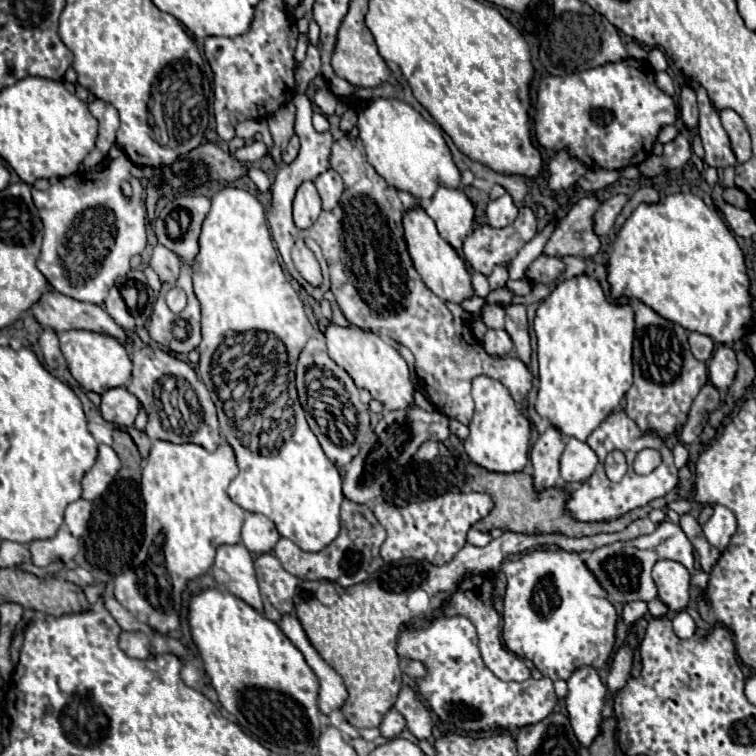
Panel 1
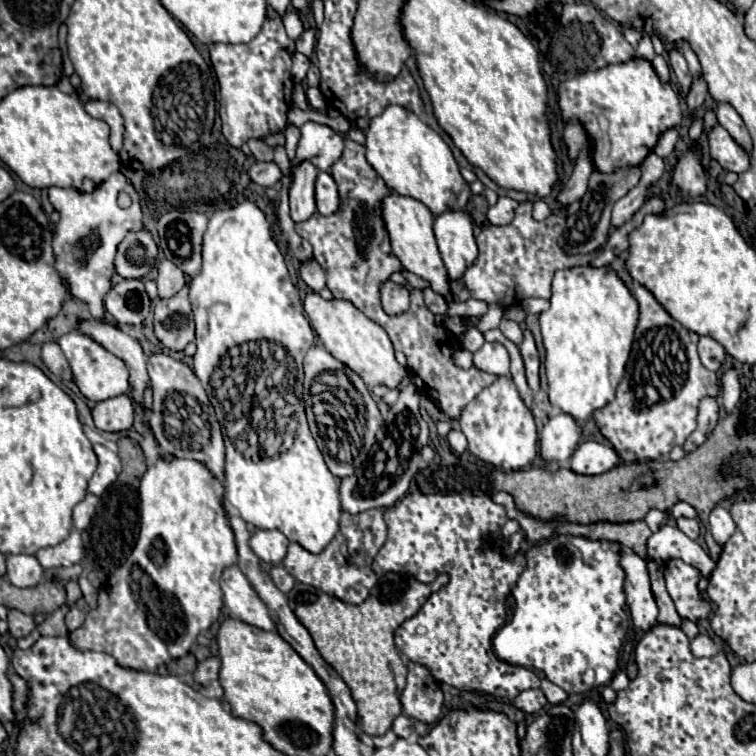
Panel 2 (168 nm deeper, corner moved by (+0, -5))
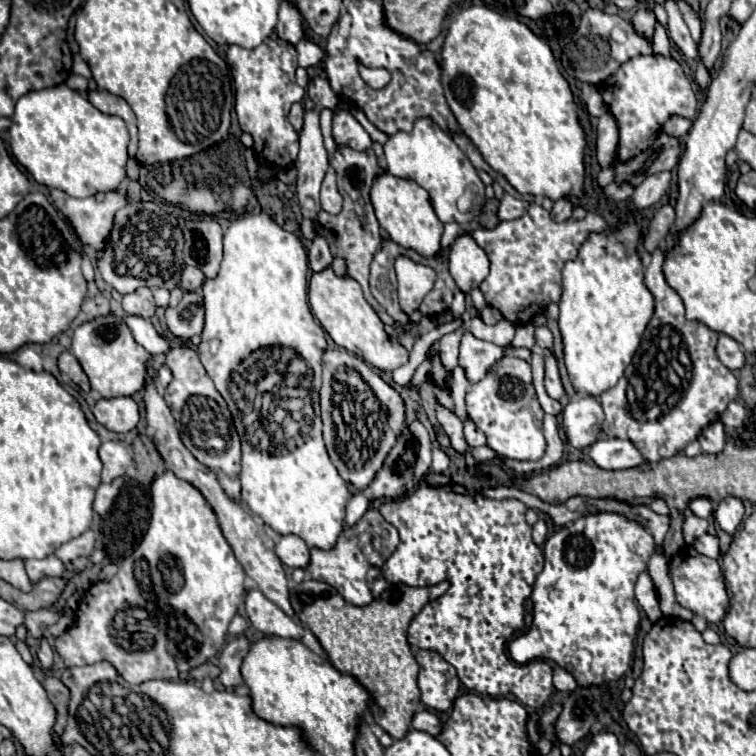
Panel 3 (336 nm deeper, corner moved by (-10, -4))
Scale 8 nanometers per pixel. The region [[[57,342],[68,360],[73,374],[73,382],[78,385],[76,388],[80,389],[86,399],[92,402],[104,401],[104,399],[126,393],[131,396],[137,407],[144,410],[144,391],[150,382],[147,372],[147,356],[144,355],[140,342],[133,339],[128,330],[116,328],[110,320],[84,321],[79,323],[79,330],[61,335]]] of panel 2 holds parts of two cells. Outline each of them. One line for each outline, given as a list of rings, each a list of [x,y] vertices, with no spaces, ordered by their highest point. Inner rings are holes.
[[[110,320],[84,321],[79,323],[79,330],[124,361],[129,372],[129,396],[143,411],[144,391],[149,386],[150,379],[147,356],[144,355],[140,342],[133,339],[128,330],[116,328]]]
[[[80,330],[70,331],[61,335],[57,340],[58,346],[62,349],[68,364],[72,370],[73,382],[78,385],[81,394],[92,402],[104,401],[110,397],[129,394],[129,372],[122,359],[116,357],[106,348],[101,347],[90,335]]]

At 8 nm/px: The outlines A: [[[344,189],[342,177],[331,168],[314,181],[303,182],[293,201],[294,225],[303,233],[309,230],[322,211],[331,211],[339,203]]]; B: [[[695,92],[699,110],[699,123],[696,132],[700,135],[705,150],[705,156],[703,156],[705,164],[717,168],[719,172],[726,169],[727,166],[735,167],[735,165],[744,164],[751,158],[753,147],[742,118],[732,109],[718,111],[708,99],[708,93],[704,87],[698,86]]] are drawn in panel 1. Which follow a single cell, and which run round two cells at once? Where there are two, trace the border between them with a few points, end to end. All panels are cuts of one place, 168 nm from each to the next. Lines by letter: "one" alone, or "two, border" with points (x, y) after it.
A: two, border (313, 181), (319, 196), (323, 210)
B: two, border (719, 111), (720, 123), (727, 134), (736, 164)

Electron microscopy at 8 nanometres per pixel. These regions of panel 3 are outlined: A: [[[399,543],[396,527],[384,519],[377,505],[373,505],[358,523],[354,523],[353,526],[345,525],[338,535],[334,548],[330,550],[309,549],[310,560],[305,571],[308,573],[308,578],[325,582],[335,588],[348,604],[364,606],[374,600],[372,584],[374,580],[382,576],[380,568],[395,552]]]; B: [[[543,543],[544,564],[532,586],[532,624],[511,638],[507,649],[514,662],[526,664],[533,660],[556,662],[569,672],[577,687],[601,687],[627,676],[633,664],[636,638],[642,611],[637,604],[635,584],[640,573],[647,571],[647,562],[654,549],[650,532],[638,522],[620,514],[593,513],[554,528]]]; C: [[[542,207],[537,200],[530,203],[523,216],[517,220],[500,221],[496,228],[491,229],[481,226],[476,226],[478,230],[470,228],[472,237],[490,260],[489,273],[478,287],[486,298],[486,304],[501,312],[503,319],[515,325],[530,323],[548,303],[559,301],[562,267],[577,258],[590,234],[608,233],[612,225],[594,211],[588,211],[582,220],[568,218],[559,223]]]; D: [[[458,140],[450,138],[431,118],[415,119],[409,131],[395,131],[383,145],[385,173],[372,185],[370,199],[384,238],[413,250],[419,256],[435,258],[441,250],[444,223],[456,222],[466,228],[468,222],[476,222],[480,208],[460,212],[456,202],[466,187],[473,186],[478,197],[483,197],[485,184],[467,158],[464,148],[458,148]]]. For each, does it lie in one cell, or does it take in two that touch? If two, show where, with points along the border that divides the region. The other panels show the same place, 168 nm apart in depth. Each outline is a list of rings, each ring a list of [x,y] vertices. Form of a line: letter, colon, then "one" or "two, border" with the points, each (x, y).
A: one
B: one
C: one
D: two, border (385, 171), (396, 177), (408, 178), (420, 185), (429, 195), (433, 210), (443, 223)

